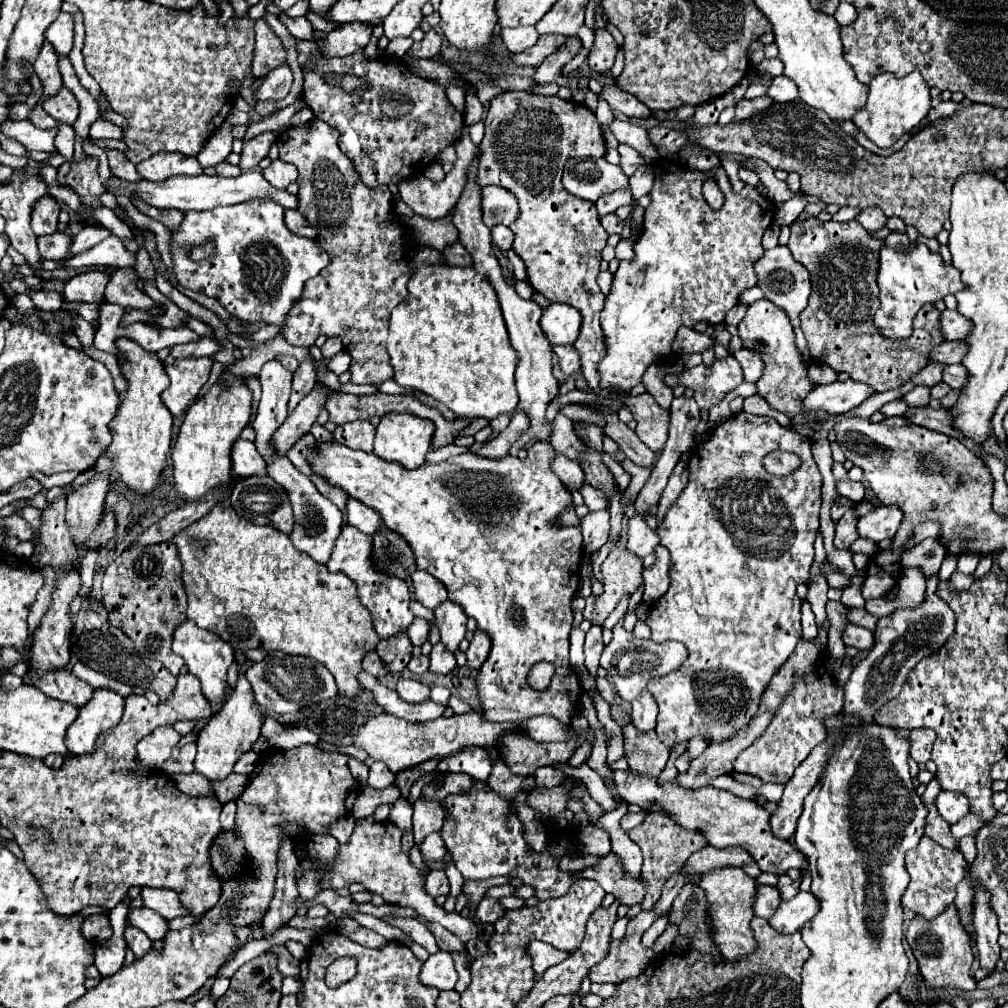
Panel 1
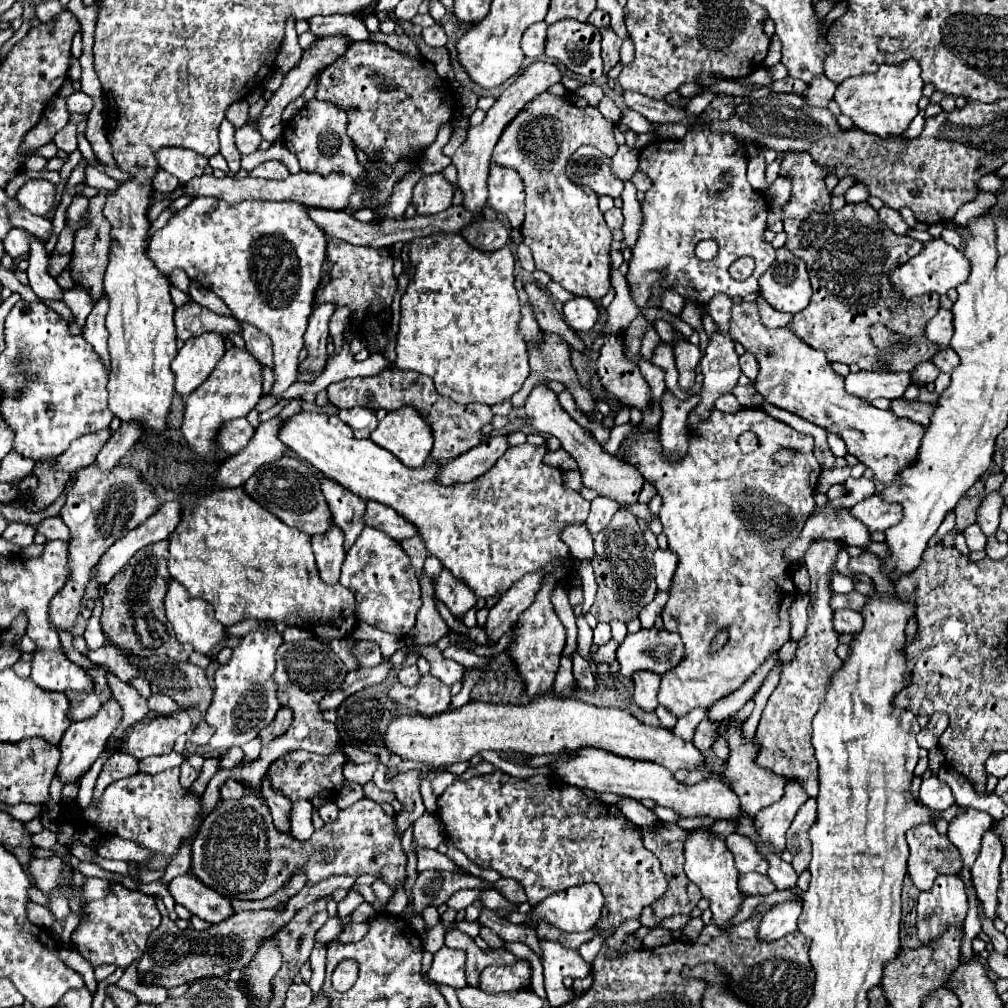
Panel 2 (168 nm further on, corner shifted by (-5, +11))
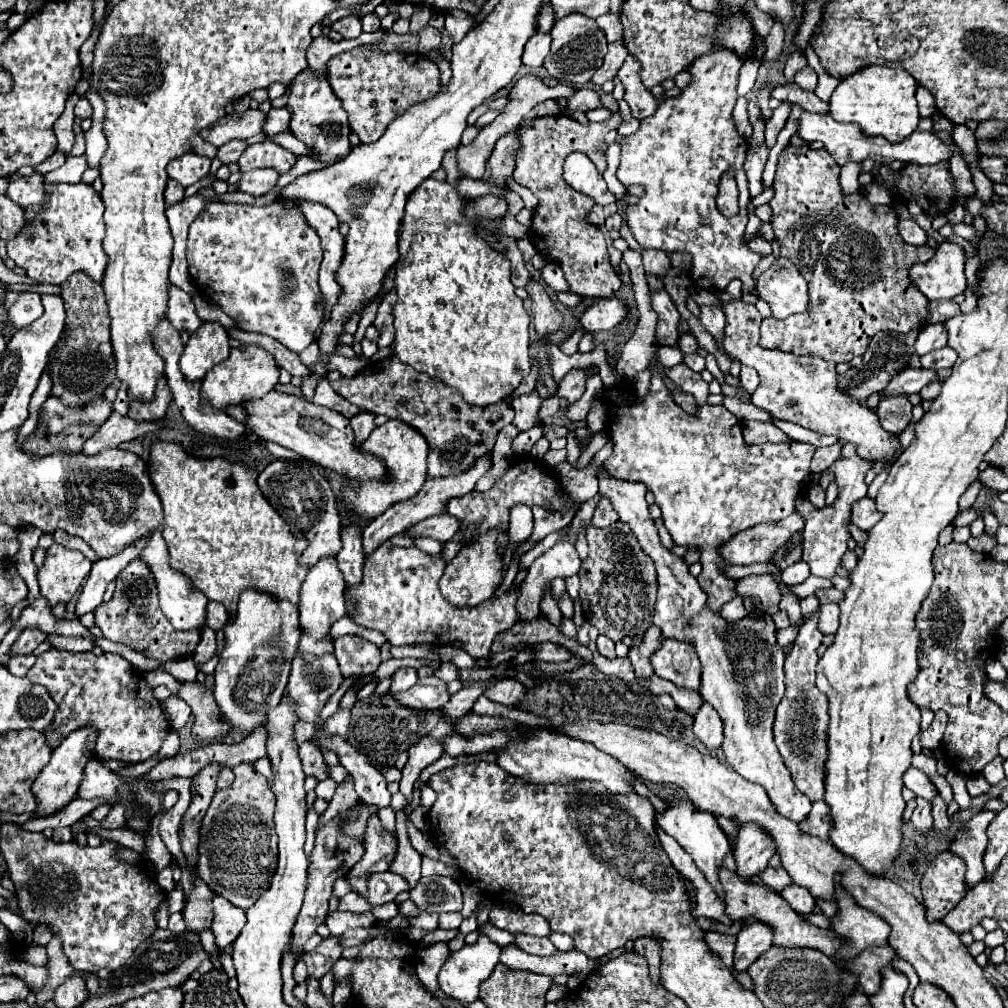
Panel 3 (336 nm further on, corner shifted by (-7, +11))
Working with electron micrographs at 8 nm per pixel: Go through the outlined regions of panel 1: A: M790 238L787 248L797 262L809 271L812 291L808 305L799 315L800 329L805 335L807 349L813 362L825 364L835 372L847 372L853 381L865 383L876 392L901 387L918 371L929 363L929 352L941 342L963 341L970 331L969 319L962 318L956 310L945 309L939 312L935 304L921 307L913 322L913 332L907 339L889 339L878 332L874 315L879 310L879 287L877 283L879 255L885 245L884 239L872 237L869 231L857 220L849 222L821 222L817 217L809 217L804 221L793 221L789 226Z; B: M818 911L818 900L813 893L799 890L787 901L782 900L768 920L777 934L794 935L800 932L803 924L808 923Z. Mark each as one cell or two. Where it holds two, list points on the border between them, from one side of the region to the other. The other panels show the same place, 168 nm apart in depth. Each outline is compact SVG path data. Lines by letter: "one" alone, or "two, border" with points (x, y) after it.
A: two, border (940, 312), (939, 332), (944, 341)
B: one

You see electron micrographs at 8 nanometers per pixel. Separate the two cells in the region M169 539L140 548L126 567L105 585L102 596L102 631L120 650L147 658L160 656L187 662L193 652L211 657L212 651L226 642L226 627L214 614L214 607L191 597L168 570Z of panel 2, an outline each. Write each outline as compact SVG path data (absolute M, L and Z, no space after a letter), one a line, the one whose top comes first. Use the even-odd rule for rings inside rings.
M169 539L140 548L126 567L112 577L101 597L104 607L100 623L107 639L113 641L113 645L120 650L130 651L143 658L160 656L175 662L187 662L193 647L176 639L163 605L167 588L173 580L167 566L168 548Z
M171 580L163 605L166 617L174 629L176 639L180 643L191 645L193 652L211 657L212 651L218 648L218 646L223 646L224 642L226 642L227 626L218 623L214 614L214 607L202 598L191 597L184 586L177 580Z

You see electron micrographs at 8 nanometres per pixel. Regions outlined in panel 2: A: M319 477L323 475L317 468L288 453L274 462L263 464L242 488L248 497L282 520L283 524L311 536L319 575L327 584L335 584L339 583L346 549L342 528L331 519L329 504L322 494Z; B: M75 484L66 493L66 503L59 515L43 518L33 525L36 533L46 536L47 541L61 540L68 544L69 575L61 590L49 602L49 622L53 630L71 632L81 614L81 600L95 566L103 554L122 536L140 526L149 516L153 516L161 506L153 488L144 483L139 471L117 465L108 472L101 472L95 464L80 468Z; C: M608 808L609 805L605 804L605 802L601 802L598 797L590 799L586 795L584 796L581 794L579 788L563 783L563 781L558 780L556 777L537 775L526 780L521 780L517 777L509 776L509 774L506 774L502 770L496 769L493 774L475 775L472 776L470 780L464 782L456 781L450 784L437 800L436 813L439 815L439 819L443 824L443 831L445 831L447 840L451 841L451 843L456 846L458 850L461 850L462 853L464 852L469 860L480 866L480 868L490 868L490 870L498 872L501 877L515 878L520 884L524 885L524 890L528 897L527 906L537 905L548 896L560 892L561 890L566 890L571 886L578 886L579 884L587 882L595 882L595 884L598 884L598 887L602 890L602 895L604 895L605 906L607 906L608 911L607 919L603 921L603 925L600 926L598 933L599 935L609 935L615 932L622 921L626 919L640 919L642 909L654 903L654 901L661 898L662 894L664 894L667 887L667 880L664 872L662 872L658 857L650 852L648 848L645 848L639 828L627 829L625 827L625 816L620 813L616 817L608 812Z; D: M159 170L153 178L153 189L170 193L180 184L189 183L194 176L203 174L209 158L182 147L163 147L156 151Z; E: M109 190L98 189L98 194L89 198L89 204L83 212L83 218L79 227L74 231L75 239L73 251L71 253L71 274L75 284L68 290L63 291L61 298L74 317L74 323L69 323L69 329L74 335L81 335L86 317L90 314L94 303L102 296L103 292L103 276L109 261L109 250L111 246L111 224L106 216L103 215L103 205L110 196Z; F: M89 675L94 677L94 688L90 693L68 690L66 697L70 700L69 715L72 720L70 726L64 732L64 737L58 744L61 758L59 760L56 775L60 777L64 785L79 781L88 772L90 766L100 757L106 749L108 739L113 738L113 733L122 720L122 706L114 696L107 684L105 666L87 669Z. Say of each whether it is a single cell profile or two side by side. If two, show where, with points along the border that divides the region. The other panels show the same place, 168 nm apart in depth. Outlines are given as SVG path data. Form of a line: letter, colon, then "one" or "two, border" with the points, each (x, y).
A: two, border (330, 518), (327, 530), (311, 536)
B: two, border (59, 515), (68, 528), (67, 543)
C: one
D: two, border (159, 168), (168, 171), (181, 183)
E: two, border (75, 283), (79, 282), (89, 292), (94, 302)
F: two, border (111, 696), (107, 697), (99, 705), (92, 716), (72, 721)

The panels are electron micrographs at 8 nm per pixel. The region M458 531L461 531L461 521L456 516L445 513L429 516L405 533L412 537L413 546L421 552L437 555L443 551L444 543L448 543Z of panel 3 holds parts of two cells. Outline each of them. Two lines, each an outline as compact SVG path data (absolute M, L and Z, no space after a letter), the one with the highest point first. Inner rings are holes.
M445 513L429 516L426 520L422 520L406 530L405 533L411 537L421 535L442 543L448 543L454 535L457 535L458 531L461 531L461 521L456 516Z
M414 535L412 540L414 540L413 546L425 554L437 555L444 549L444 543L426 536Z

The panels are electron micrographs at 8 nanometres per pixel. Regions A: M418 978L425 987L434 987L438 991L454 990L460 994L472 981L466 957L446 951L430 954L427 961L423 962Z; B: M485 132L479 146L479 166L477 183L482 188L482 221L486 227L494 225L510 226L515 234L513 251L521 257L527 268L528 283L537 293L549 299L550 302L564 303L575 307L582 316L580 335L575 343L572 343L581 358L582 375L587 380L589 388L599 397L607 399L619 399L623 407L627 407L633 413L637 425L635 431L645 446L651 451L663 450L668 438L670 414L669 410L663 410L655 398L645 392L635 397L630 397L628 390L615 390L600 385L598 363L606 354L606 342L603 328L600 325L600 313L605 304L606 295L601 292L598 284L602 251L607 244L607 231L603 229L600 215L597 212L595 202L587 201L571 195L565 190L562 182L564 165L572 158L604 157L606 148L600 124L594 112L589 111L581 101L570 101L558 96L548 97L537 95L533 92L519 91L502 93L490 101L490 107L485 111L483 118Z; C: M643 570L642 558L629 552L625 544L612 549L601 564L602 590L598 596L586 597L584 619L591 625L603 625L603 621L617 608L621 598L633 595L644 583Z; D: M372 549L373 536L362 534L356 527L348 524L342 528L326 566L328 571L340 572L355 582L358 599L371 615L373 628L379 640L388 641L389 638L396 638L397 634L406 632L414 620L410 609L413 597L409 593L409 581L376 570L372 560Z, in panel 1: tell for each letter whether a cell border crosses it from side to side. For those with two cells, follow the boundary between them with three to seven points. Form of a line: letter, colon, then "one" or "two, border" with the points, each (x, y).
A: two, border (449, 954), (454, 960), (458, 977), (454, 984), (454, 989)
B: two, border (481, 187), (487, 184), (497, 184), (508, 188), (516, 196), (519, 211), (510, 225)
C: one
D: one

